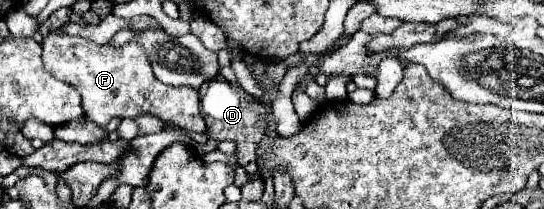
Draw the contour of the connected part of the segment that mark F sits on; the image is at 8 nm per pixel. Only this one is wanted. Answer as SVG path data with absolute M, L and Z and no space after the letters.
M51 33L44 39L42 48L45 68L57 80L75 86L81 94L87 120L105 126L115 116L135 118L139 114L153 114L163 122L171 122L189 132L205 132L197 90L189 86L167 86L157 82L145 52L135 42L123 44L121 48L111 48L109 44L95 46L79 36Z

